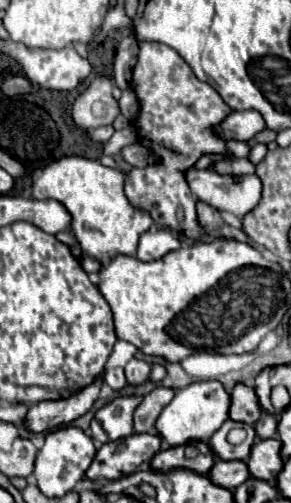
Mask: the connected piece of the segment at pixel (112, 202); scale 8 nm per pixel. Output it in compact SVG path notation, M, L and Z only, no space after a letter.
M64 157L50 163L32 185L32 199L56 199L72 215L70 231L84 255L108 263L116 255L134 255L138 239L150 229L152 219L144 211L136 211L124 195L124 173L108 169L98 161L84 157Z

